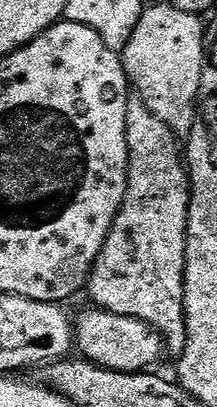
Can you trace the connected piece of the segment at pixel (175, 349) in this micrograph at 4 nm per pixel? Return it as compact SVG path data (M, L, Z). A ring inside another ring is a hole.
M138 96L127 102L126 142L125 198L105 238L105 246L91 268L90 303L104 312L150 324L163 337L166 351L178 358L187 341L185 250L191 179L175 133Z

